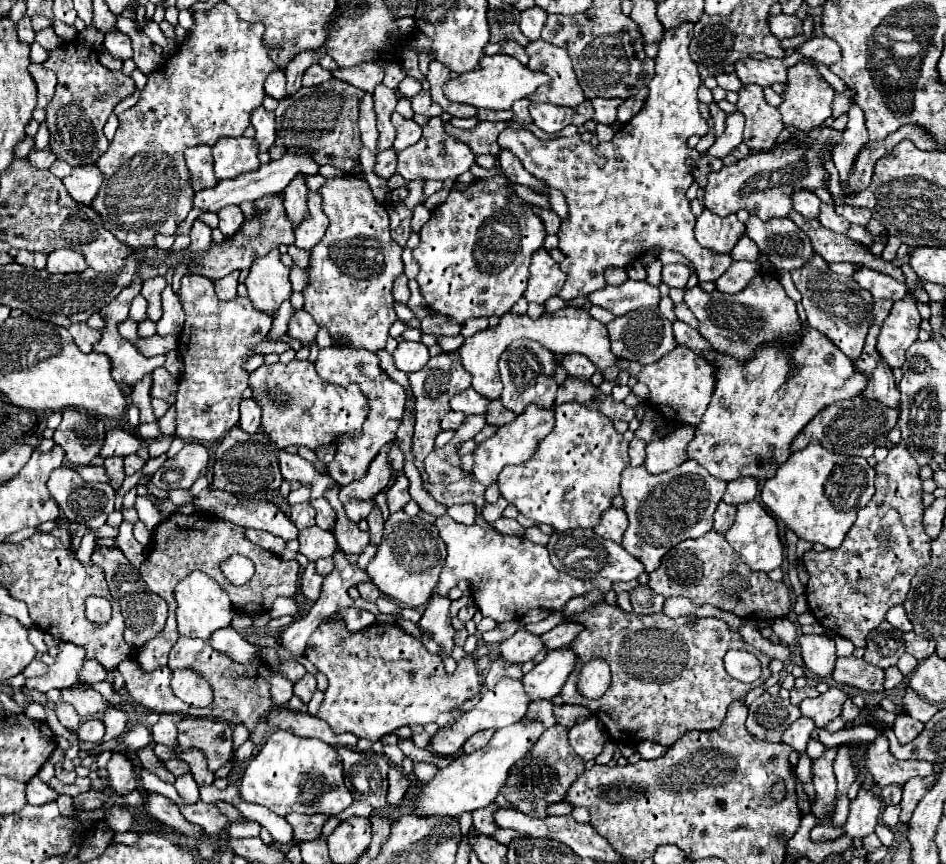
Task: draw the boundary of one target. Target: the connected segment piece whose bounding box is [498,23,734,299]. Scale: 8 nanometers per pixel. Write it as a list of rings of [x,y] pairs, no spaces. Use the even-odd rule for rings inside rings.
[[[682,23],[678,31],[666,31],[658,45],[656,75],[648,85],[648,99],[640,113],[612,141],[592,147],[578,133],[542,141],[528,129],[512,127],[506,127],[498,137],[500,147],[508,147],[518,155],[528,173],[566,195],[568,219],[558,233],[558,249],[566,255],[560,269],[568,277],[558,293],[562,299],[574,299],[602,289],[602,273],[606,267],[628,267],[654,245],[678,251],[690,259],[698,269],[698,281],[716,281],[734,261],[730,253],[718,255],[716,251],[706,251],[706,247],[696,243],[692,231],[696,217],[690,211],[686,191],[694,179],[686,177],[690,175],[686,171],[686,159],[700,159],[700,153],[688,149],[686,139],[690,135],[702,137],[710,129],[698,113],[696,89],[702,81],[688,53],[692,29],[694,23]]]

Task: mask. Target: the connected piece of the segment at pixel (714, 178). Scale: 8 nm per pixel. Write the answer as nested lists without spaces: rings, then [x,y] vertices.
[[[814,127],[814,131],[796,131],[786,143],[774,145],[770,151],[752,153],[730,167],[722,167],[708,175],[708,187],[704,191],[704,205],[716,215],[730,215],[738,209],[746,209],[760,219],[786,217],[792,209],[792,195],[798,189],[814,191],[830,183],[830,173],[824,169],[824,157],[832,155],[834,143],[842,137],[842,131],[832,127]]]

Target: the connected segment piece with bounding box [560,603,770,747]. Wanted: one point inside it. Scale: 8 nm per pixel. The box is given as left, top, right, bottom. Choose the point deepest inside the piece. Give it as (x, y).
(645, 702)

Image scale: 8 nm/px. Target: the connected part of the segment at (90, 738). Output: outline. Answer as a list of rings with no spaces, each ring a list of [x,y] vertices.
[[[100,719],[86,721],[86,723],[82,723],[82,725],[76,729],[76,735],[78,735],[78,741],[98,743],[98,741],[104,737],[104,723],[102,723]]]

